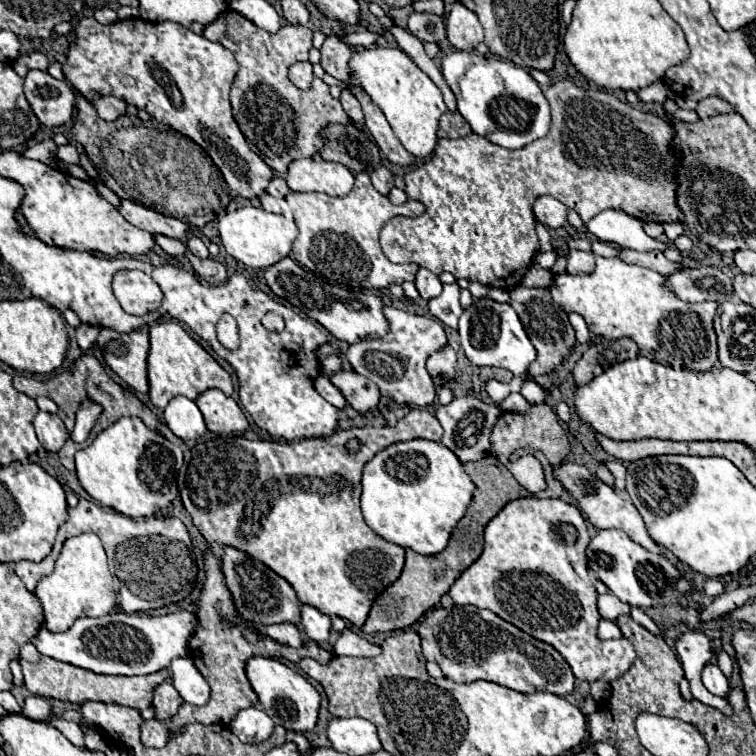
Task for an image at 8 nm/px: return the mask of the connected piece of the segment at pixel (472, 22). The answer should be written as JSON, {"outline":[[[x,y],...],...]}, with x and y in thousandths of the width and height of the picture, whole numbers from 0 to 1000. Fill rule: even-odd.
{"outline":[[[601,4],[598,15],[593,17],[590,44],[593,44],[593,54],[611,67],[627,67],[630,60],[640,54],[640,38],[632,22],[611,4]]]}

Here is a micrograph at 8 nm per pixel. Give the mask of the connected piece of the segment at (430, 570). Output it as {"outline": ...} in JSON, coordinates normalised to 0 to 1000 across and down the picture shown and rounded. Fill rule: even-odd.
{"outline":[[[709,599],[709,604],[714,607],[714,612],[720,612],[720,628],[722,628],[722,639],[725,639],[722,647],[714,649],[714,652],[696,649],[677,631],[672,618],[664,615],[653,602],[646,602],[635,610],[614,615],[616,626],[624,631],[624,636],[630,642],[630,649],[627,649],[627,660],[624,660],[616,681],[603,694],[606,700],[598,702],[595,724],[587,731],[569,734],[569,737],[556,734],[545,726],[537,726],[534,755],[526,763],[526,769],[519,771],[511,782],[505,782],[500,787],[500,792],[495,795],[492,808],[489,808],[489,813],[487,813],[487,819],[479,829],[481,837],[492,840],[492,837],[513,837],[513,835],[521,835],[521,832],[537,832],[545,824],[550,824],[561,813],[561,808],[582,800],[582,790],[587,784],[593,784],[593,779],[608,763],[608,758],[614,753],[619,753],[635,737],[638,724],[640,724],[640,697],[646,694],[646,689],[651,684],[656,684],[664,676],[664,671],[669,665],[675,665],[680,660],[688,660],[688,657],[701,657],[701,655],[709,655],[709,657],[743,657],[746,655],[746,644],[735,634],[730,634],[730,615],[725,612],[725,607],[714,599]]]}

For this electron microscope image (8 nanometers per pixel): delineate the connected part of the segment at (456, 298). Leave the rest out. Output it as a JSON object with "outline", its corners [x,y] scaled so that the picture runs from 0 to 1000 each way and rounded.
{"outline":[[[606,374],[587,377],[585,390],[566,398],[566,409],[585,427],[590,427],[593,433],[601,433],[603,435],[606,433],[606,422],[611,417],[611,406],[608,406],[608,380],[606,380]]]}

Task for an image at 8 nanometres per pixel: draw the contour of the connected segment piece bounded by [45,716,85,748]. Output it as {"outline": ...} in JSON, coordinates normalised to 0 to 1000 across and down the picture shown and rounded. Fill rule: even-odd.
{"outline":[[[75,947],[66,948],[60,955],[74,962],[99,987],[112,989],[111,971],[102,956]]]}

